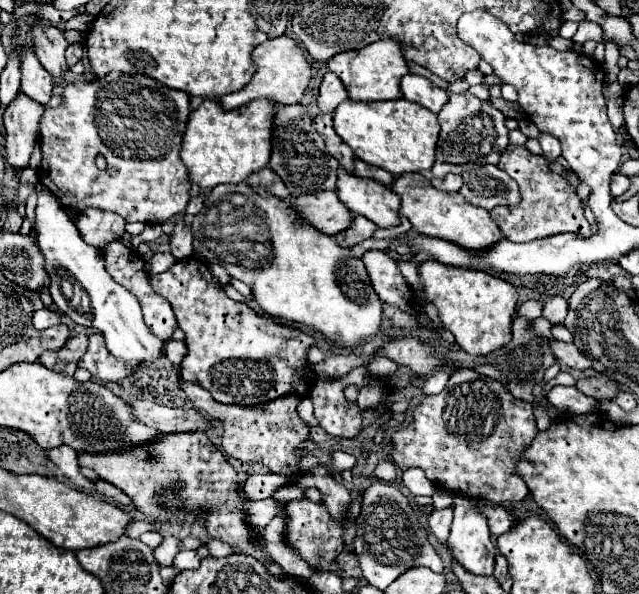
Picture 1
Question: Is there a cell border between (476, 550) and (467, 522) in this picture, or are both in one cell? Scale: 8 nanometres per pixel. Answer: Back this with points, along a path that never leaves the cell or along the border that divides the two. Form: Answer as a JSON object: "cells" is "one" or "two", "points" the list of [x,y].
{"cells":"one","points":[[467,540]]}

